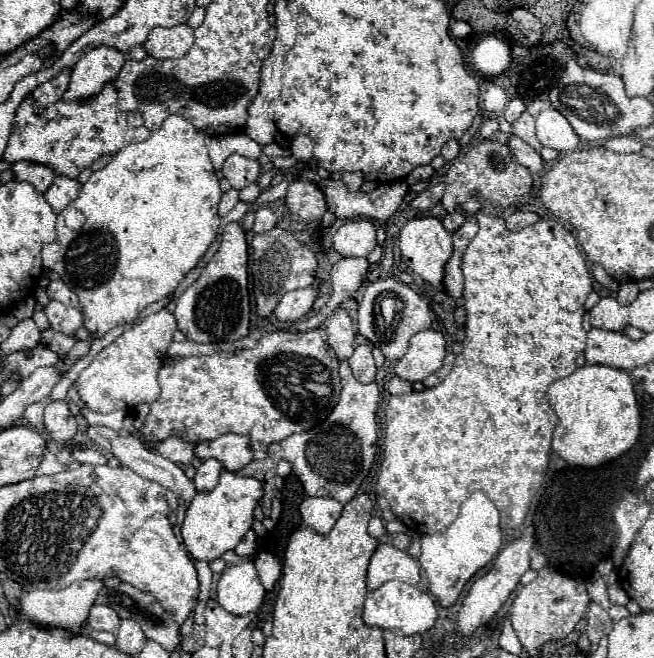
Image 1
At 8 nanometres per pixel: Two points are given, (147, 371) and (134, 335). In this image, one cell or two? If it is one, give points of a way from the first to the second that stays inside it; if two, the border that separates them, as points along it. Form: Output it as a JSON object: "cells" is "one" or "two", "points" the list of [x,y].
{"cells":"one","points":[[134,352]]}

